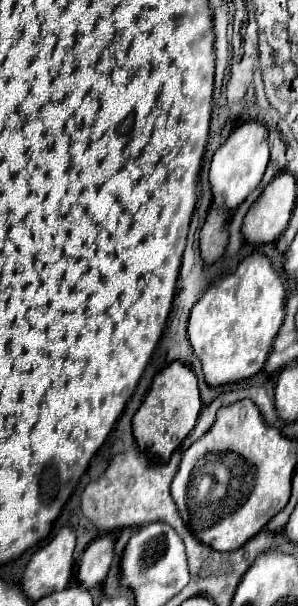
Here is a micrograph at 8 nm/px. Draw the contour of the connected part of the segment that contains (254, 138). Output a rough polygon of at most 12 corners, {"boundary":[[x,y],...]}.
{"boundary":[[240,124],[212,156],[214,208],[236,210],[270,160],[266,128]]}

